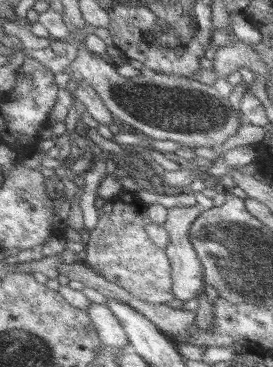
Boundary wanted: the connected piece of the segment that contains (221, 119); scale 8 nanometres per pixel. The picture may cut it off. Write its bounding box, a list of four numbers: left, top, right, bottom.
[68,41,240,150]

